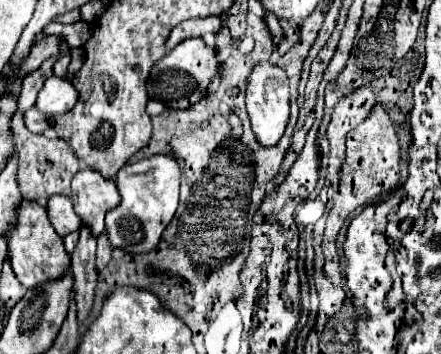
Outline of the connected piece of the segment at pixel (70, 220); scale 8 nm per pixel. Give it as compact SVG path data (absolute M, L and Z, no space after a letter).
M61 194L51 196L49 204L47 204L47 212L49 212L49 220L59 236L65 236L65 234L81 228L81 218L73 210L73 202L69 196L61 196Z

